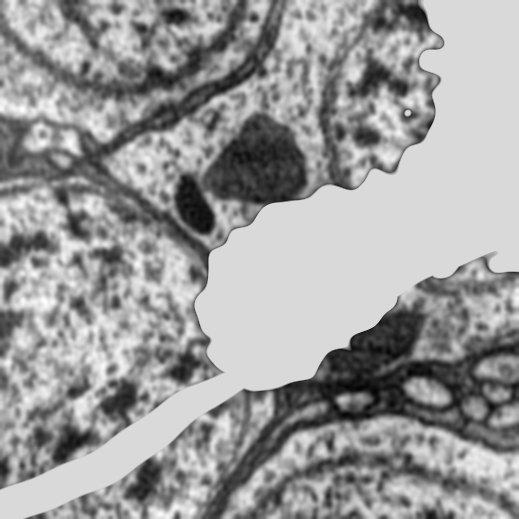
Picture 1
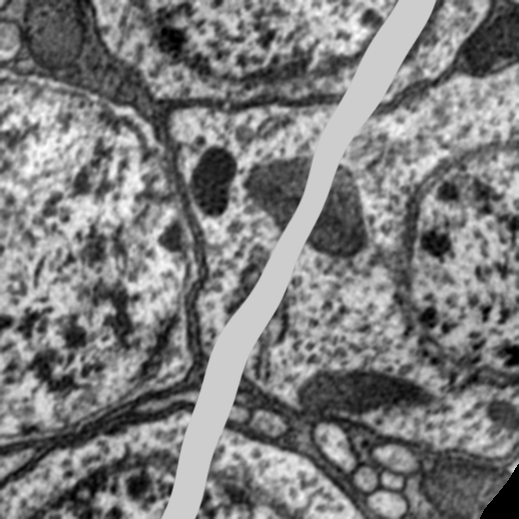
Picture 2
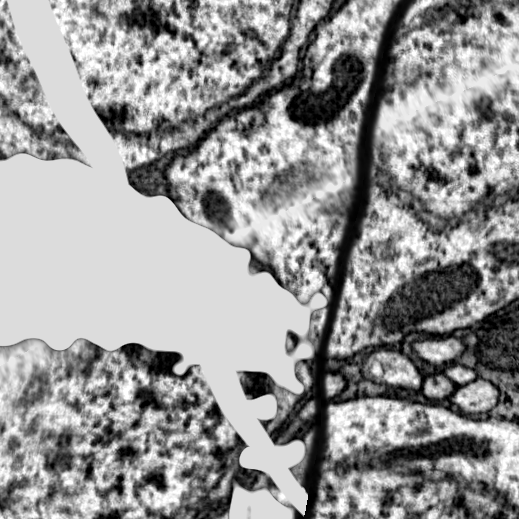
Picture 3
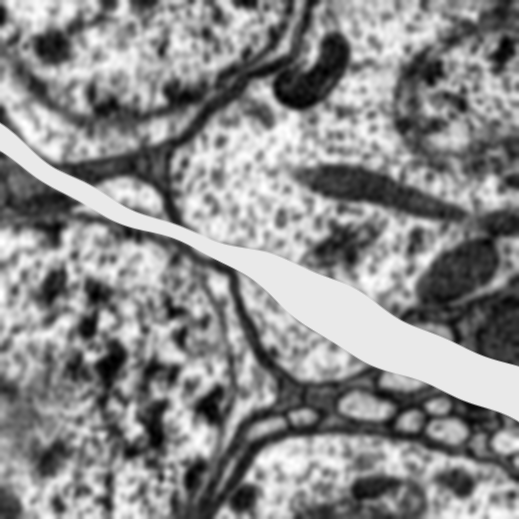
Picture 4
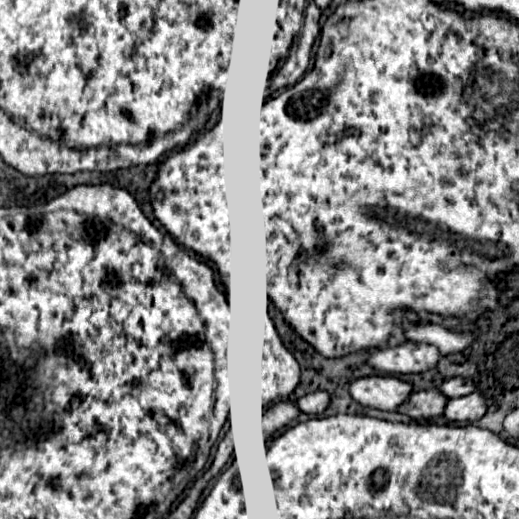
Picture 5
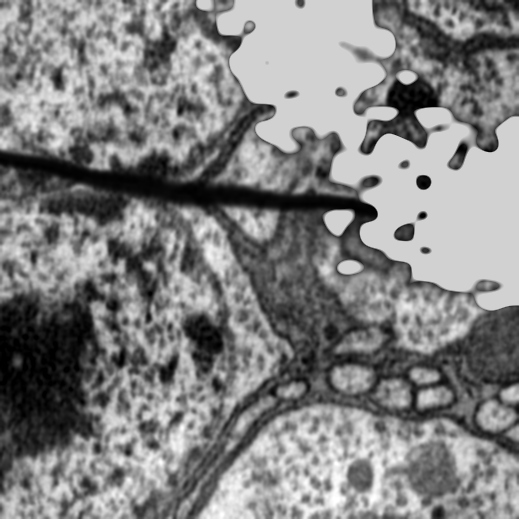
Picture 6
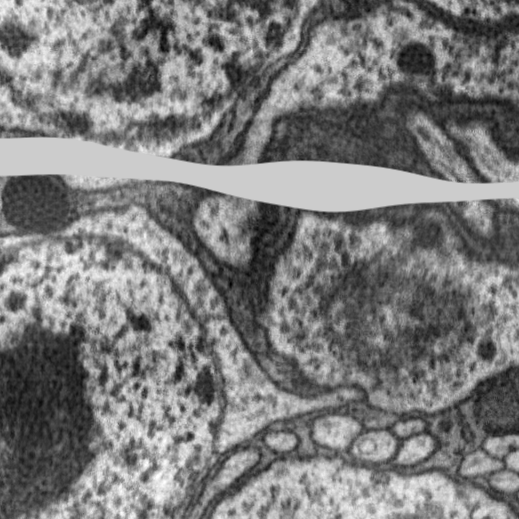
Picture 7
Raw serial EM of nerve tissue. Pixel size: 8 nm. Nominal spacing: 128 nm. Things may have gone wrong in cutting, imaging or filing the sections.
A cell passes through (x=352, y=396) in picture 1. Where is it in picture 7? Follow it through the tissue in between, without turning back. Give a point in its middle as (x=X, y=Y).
(x=282, y=443)

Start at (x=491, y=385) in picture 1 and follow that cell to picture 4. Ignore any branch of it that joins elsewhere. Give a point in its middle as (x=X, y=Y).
(x=443, y=406)

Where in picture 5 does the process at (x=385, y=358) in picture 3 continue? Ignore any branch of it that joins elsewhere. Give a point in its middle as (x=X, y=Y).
(x=372, y=393)

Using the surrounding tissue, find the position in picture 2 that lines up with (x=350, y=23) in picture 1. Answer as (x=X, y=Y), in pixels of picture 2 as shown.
(x=471, y=130)

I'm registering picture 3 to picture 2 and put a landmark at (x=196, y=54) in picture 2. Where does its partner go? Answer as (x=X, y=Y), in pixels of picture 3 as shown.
(x=137, y=113)

